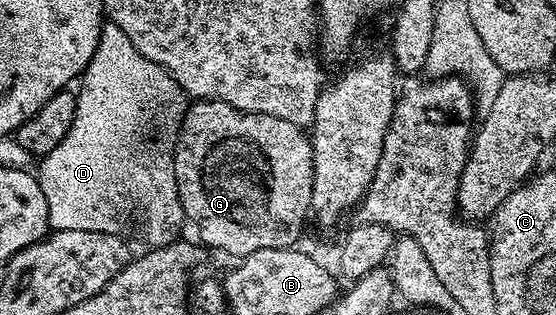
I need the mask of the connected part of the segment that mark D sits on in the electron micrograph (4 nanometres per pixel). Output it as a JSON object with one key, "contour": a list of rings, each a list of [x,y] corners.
{"contour":[[[104,20],[101,26],[97,51],[93,51],[93,59],[89,59],[85,69],[88,74],[119,73],[123,81],[129,80],[131,73],[136,73],[139,77],[133,78],[131,85],[107,85],[103,93],[95,89],[92,93],[80,92],[76,96],[75,114],[69,131],[63,136],[61,143],[57,143],[57,147],[53,147],[53,151],[49,151],[49,155],[38,162],[39,169],[37,165],[39,186],[47,204],[48,226],[52,230],[122,234],[127,220],[135,212],[139,212],[140,219],[147,224],[146,244],[151,247],[171,245],[180,240],[182,233],[179,232],[185,226],[185,218],[178,196],[167,197],[169,182],[175,176],[175,155],[172,146],[168,144],[169,137],[166,137],[166,133],[170,134],[183,120],[189,98],[174,79],[164,75],[161,66],[145,59],[145,55],[141,55],[141,51],[137,51],[137,47],[129,43],[129,35],[125,35],[121,27],[109,20]]]}

